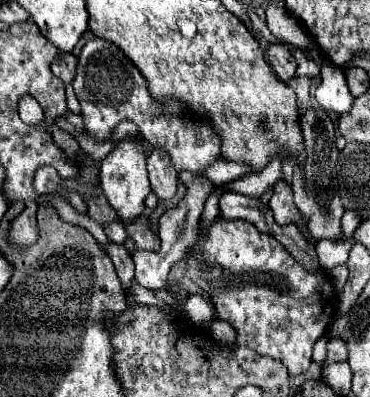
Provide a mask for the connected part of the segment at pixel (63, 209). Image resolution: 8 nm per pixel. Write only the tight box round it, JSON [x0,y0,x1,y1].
[38,197,112,243]

